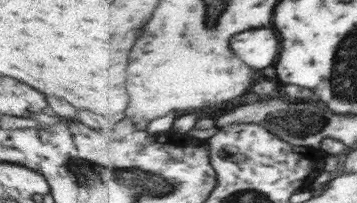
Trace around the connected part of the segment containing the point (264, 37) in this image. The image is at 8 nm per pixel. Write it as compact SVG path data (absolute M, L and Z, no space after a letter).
M261 27L240 33L232 41L236 54L256 69L271 67L281 53L282 38L273 27Z

